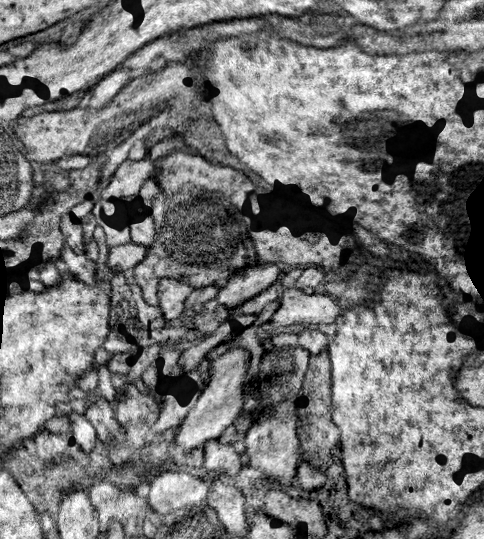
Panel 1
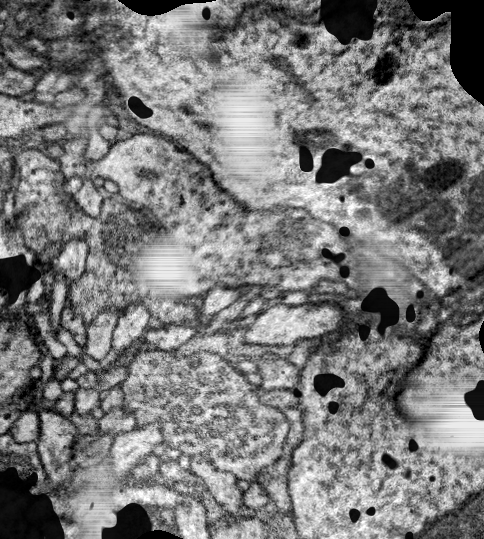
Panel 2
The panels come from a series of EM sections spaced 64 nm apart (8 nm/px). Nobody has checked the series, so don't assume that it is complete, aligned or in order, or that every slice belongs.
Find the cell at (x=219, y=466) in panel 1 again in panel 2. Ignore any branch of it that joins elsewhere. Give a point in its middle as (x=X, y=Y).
(x=170, y=470)

